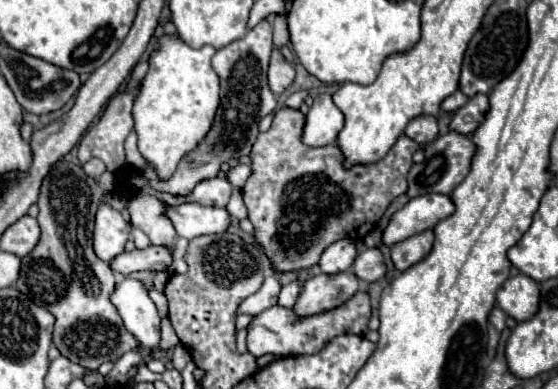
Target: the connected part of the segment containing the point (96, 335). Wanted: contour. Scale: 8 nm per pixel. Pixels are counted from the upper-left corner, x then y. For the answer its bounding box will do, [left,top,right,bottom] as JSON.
[17,159,139,371]

